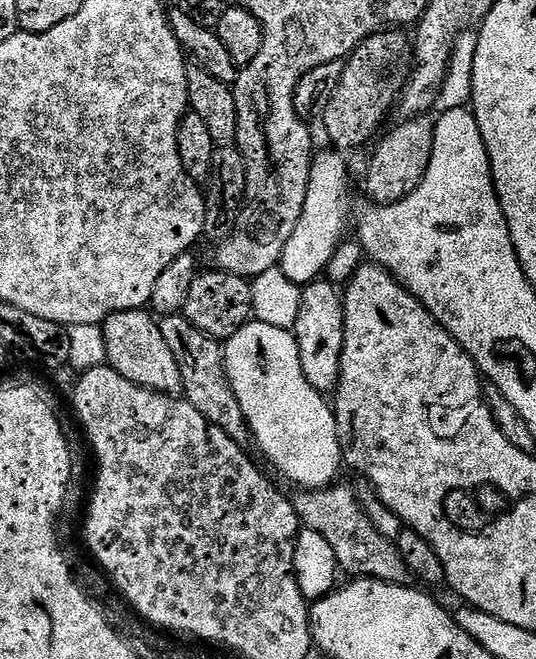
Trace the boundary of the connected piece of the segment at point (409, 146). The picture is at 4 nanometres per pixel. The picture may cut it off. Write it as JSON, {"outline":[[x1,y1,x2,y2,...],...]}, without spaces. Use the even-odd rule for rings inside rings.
{"outline":[[412,118,407,123,400,124,380,145,368,164,368,192,378,204,393,204,406,198,422,182,432,157,434,142,434,124,428,118],[408,132,412,136,408,136],[420,132,420,136,418,135]]}

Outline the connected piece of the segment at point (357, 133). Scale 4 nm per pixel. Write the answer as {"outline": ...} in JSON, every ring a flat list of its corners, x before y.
{"outline":[[385,30,367,36,359,46,343,61,340,75,327,97,324,108,324,132,332,139,331,147,336,150,344,148,360,148,380,128,380,123,388,116,388,111,393,111,394,101,398,96,398,83,396,75,404,68,404,59,410,56,410,40,403,36,400,30]]}

